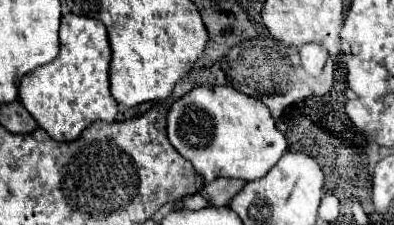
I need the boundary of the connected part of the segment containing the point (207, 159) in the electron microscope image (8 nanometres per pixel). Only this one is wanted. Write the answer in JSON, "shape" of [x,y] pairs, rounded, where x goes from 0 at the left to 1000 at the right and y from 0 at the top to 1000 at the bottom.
{"shape":[[[500,382],[454,436],[424,507],[424,604],[520,809],[546,791],[657,800],[728,667],[728,622],[698,569],[683,480],[586,382]]]}

